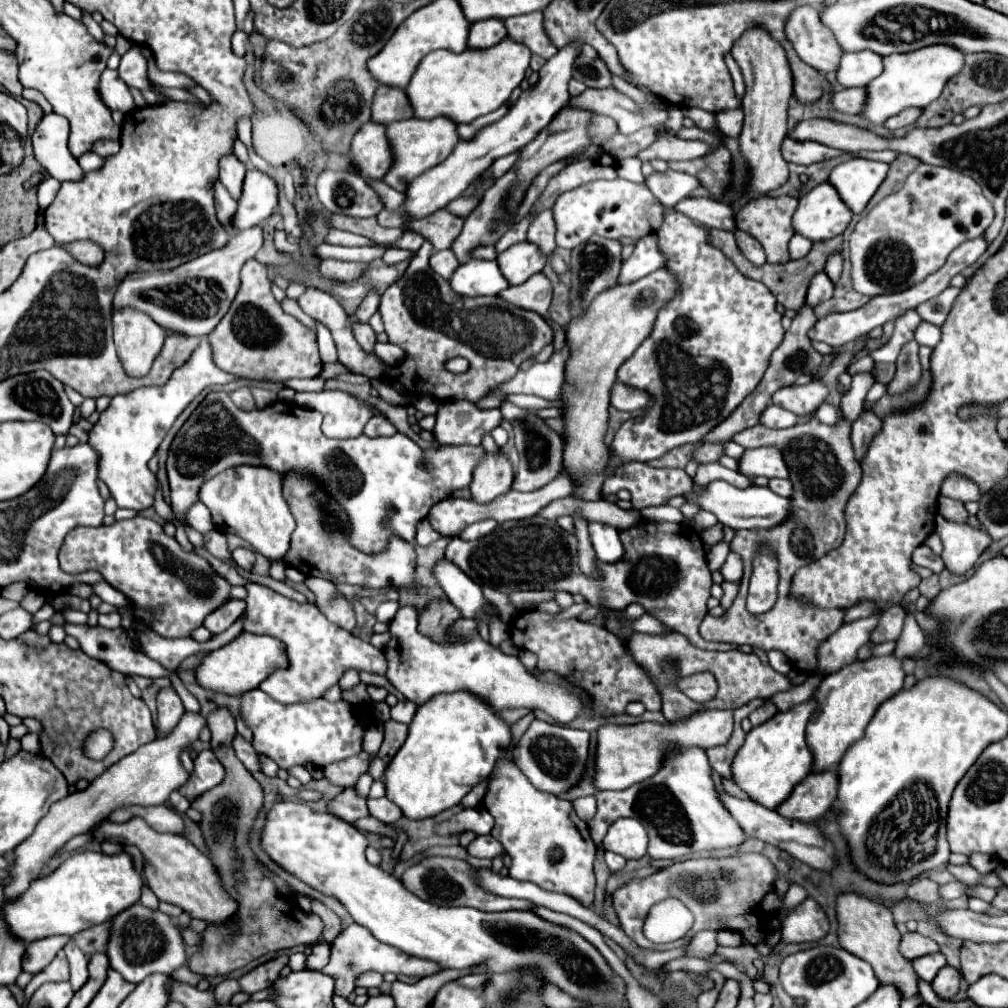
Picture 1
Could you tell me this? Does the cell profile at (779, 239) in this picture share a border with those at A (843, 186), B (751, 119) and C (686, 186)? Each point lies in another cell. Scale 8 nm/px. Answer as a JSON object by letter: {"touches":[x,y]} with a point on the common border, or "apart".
{"A":"apart","B":{"touches":[750,200]},"C":"apart"}

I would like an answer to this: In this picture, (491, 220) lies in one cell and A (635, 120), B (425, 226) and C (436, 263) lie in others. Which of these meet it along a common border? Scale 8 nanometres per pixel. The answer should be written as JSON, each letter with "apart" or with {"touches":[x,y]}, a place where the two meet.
{"A":{"touches":[580,109]},"B":{"touches":[458,234]},"C":{"touches":[455,256]}}

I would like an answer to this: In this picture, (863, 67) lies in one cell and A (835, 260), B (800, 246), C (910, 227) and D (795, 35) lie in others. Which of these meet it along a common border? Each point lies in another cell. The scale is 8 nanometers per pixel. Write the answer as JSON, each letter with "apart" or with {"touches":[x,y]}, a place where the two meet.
{"A":"apart","B":"apart","C":"apart","D":{"touches":[840,61]}}

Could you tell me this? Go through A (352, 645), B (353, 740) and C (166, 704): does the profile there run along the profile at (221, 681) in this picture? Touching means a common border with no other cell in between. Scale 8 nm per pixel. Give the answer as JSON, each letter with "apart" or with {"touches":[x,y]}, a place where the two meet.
{"A":{"touches":[283,650]},"B":{"touches":[250,690]},"C":"apart"}

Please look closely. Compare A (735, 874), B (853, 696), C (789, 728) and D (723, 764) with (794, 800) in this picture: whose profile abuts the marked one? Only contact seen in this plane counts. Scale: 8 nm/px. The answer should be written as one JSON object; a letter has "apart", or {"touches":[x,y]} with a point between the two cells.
{"A":"apart","B":{"touches":[825,769]},"C":{"touches":[793,789]},"D":"apart"}

